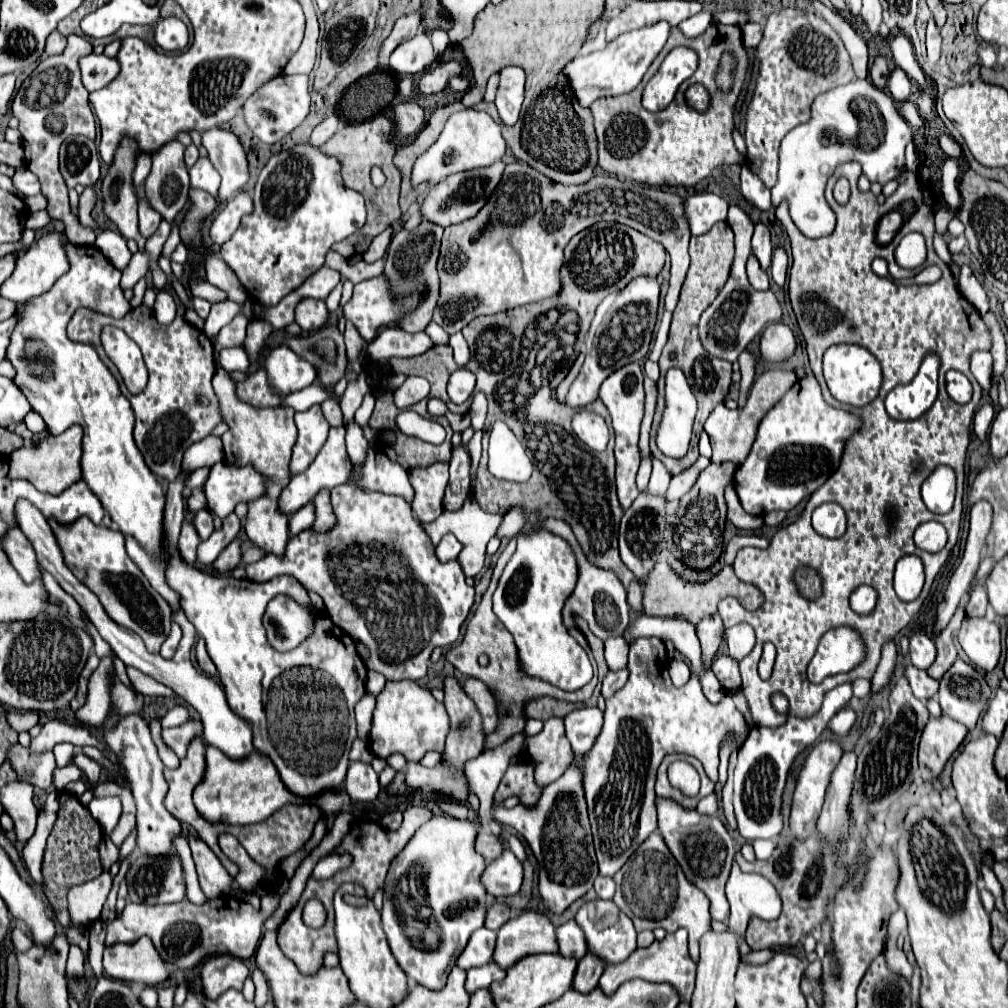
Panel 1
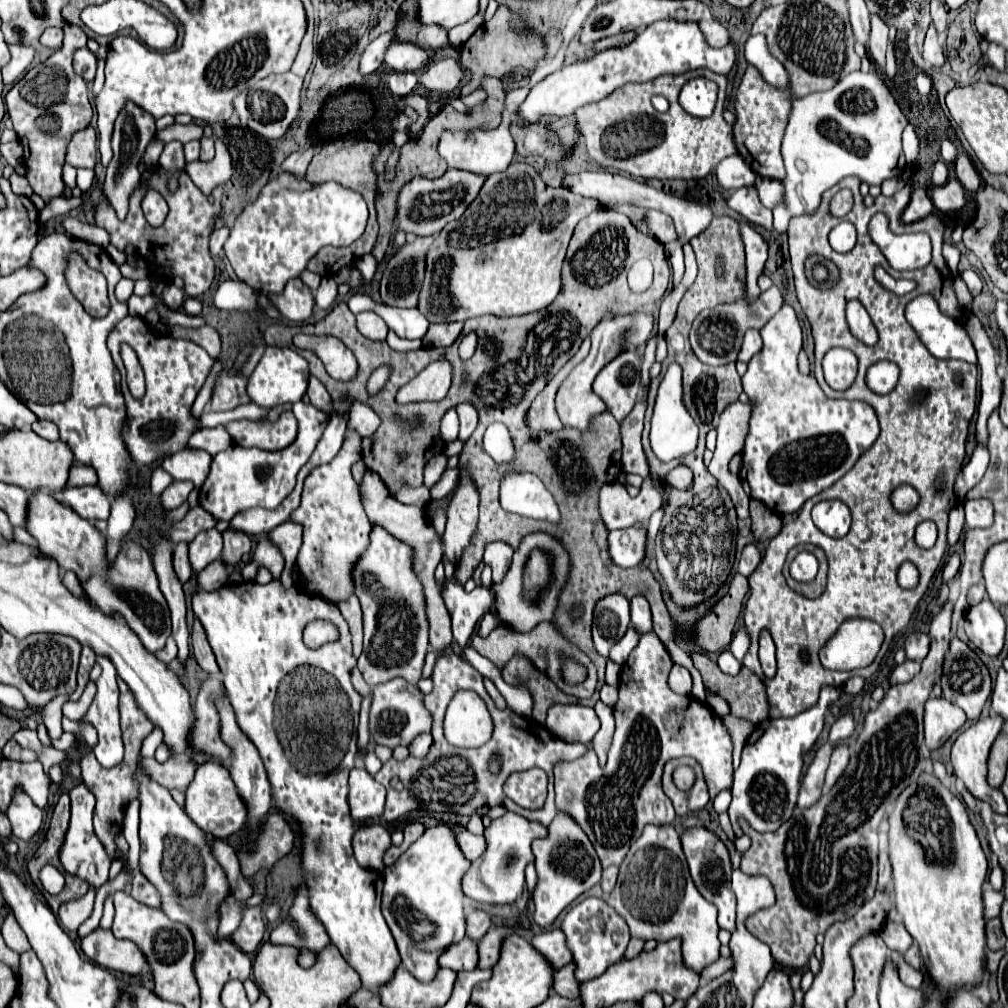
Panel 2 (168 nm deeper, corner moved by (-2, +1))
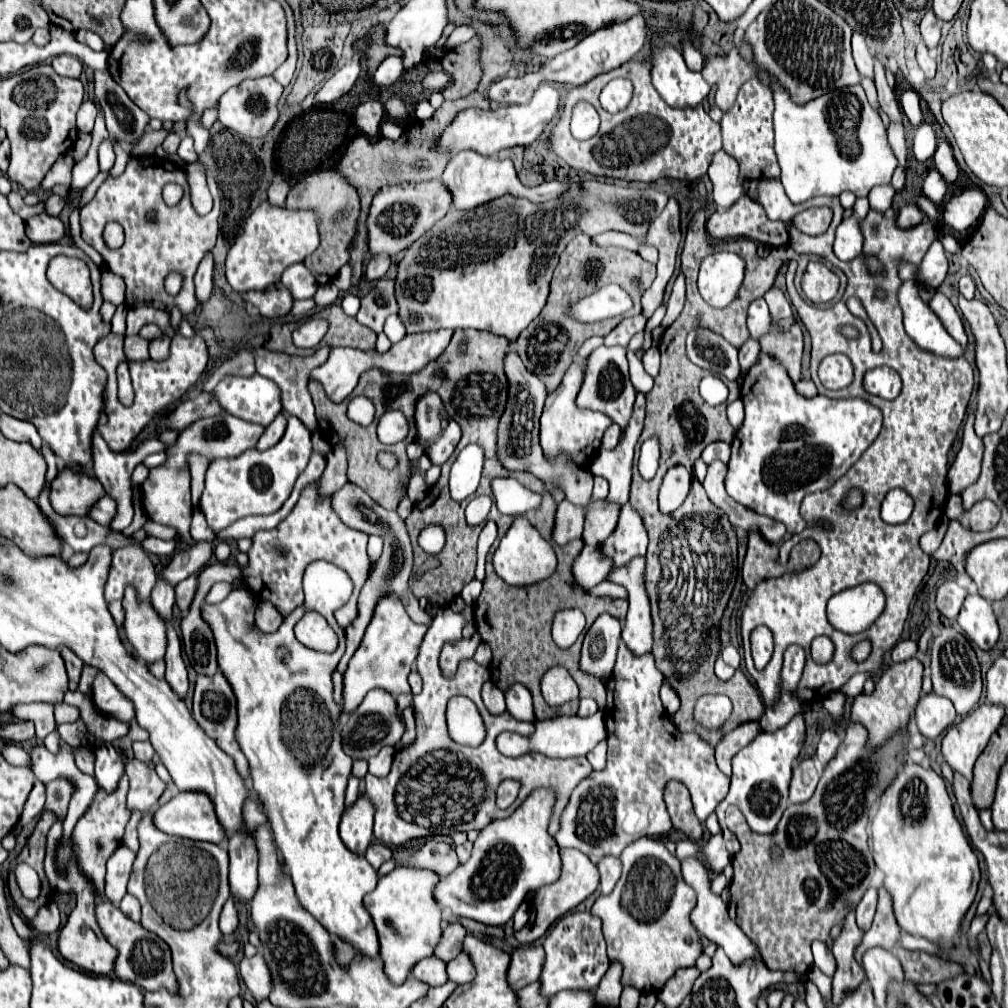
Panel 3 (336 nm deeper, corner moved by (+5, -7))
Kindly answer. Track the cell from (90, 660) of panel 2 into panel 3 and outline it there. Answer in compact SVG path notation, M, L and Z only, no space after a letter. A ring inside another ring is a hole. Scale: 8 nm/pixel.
M61 647L61 657L65 661L65 667L67 667L67 675L69 675L69 689L71 691L77 691L77 683L79 683L79 675L81 675L81 667L83 667L83 661L69 649L69 647Z

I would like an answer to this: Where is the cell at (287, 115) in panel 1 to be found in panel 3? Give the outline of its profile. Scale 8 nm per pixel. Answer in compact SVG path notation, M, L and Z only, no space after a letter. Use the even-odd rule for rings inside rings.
M259 77L259 79L245 79L239 85L231 87L231 91L223 93L219 99L219 123L225 125L227 129L247 135L247 137L263 137L271 131L275 125L279 111L277 111L277 101L283 93L283 85L279 85L273 77Z

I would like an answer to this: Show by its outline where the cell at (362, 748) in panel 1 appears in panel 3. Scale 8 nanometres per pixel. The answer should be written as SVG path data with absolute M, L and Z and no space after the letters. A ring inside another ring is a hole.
M383 747L375 757L371 757L371 759L367 761L367 763L369 763L369 773L371 773L371 775L377 775L377 777L387 775L387 771L391 769L393 753L395 753L393 747Z

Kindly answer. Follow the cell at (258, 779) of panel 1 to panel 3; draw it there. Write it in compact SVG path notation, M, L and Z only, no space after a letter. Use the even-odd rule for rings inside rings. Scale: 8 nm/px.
M179 793L163 807L153 811L153 823L161 833L193 841L223 843L225 833L219 827L211 799L203 793Z

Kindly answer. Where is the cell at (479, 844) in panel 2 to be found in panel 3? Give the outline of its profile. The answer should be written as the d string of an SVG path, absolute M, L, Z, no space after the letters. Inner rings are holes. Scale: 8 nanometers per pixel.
M431 839L417 851L417 855L411 861L407 861L407 865L417 867L417 869L429 869L429 871L437 873L439 877L445 877L459 863L457 863L455 849L449 843L445 843L441 839Z

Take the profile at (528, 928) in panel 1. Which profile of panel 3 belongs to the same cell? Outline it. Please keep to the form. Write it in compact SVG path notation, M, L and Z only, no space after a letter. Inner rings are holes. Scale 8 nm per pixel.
M459 953L455 959L447 961L447 977L449 981L461 985L461 983L469 983L473 979L473 967L471 961L467 959L467 955Z

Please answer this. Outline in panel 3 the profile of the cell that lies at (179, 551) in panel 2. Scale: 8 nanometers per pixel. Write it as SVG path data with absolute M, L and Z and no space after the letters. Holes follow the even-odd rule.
M157 583L155 591L151 593L151 607L157 611L157 615L165 623L171 619L173 603L175 603L175 591L173 591L173 587L167 587L167 583Z

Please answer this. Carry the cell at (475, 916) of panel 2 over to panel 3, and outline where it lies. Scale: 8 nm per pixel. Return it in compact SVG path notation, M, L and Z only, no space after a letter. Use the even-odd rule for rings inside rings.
M451 923L451 925L443 927L443 935L441 935L433 955L443 961L455 959L455 955L461 953L461 945L463 945L465 935L467 935L467 931L459 923Z

